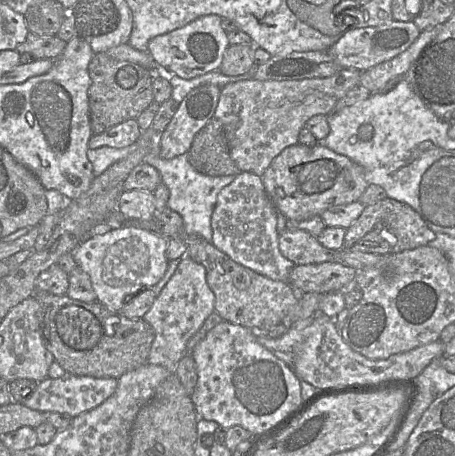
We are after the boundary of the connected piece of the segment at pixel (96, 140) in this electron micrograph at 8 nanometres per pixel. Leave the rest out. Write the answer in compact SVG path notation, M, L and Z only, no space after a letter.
M130 119L120 123L106 131L91 136L88 146L90 149L101 147L124 148L135 143L141 136L136 119Z

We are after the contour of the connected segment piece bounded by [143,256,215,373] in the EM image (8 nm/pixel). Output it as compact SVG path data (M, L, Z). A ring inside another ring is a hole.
M188 256L181 258L175 273L160 294L156 296L153 305L143 317L155 331L155 338L150 349L147 363L162 366L173 373L176 364L181 358L188 354L189 340L200 330L205 320L214 311L215 295L207 283L205 267Z

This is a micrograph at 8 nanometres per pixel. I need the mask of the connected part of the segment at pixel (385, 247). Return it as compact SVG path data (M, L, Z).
M386 197L374 204L365 206L357 220L346 229L343 246L354 252L384 255L428 245L435 237L436 233L427 226L419 213L412 207Z

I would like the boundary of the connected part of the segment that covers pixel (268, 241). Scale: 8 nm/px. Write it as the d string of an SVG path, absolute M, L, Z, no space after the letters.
M241 171L217 196L211 217L212 243L235 262L272 280L289 282L295 264L279 249L277 215L261 176Z

